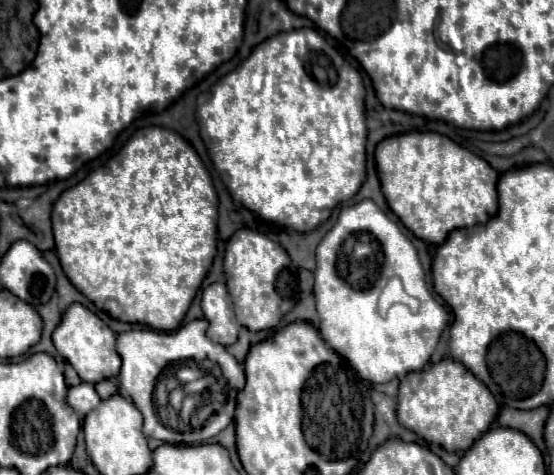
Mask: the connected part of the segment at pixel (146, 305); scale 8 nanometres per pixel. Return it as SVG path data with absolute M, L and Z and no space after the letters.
M144 127L136 133L134 139L130 139L124 149L118 153L118 173L112 171L94 171L84 181L80 181L76 187L66 189L54 203L52 209L52 231L56 241L56 253L60 257L62 269L66 277L72 281L72 285L84 293L98 309L108 311L114 319L126 321L126 323L144 323L152 329L160 331L172 331L180 325L182 317L186 315L198 287L202 285L202 279L208 273L208 267L212 265L212 259L216 255L216 221L218 221L218 197L212 185L212 179L200 161L198 153L188 141L182 141L182 137L170 129L164 127Z

